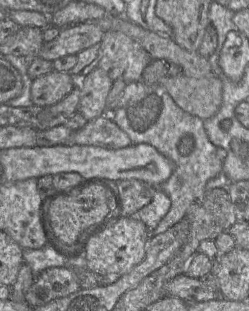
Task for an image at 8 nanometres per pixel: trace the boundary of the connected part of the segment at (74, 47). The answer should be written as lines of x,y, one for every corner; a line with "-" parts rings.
82,22
60,28
58,36
45,42
38,52
38,57
55,61
66,55
77,55
79,52
99,44
104,32
99,26

